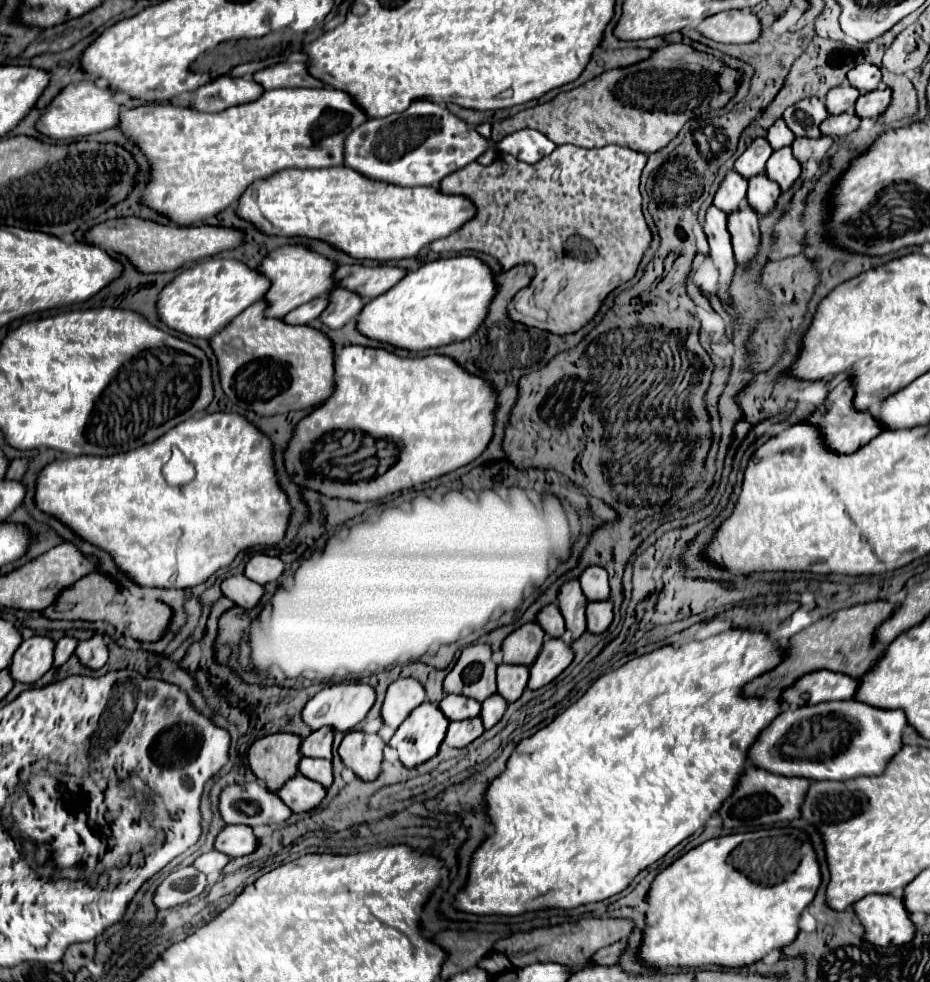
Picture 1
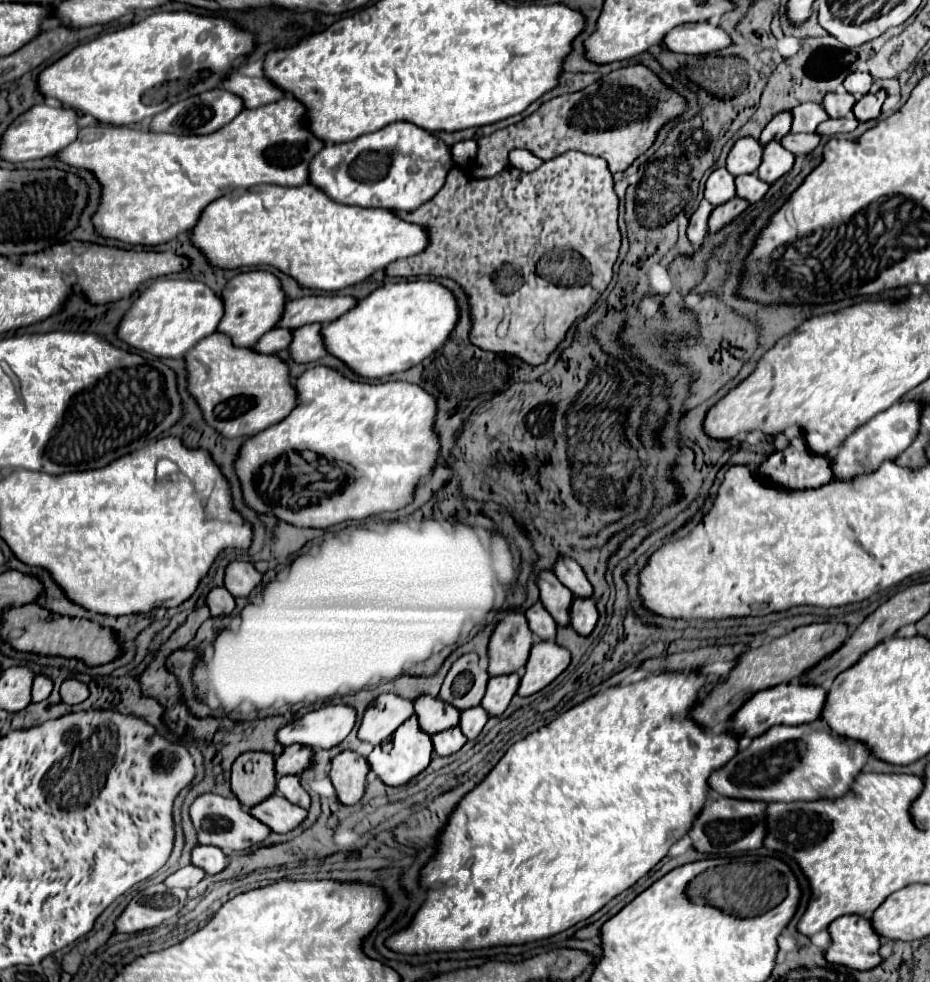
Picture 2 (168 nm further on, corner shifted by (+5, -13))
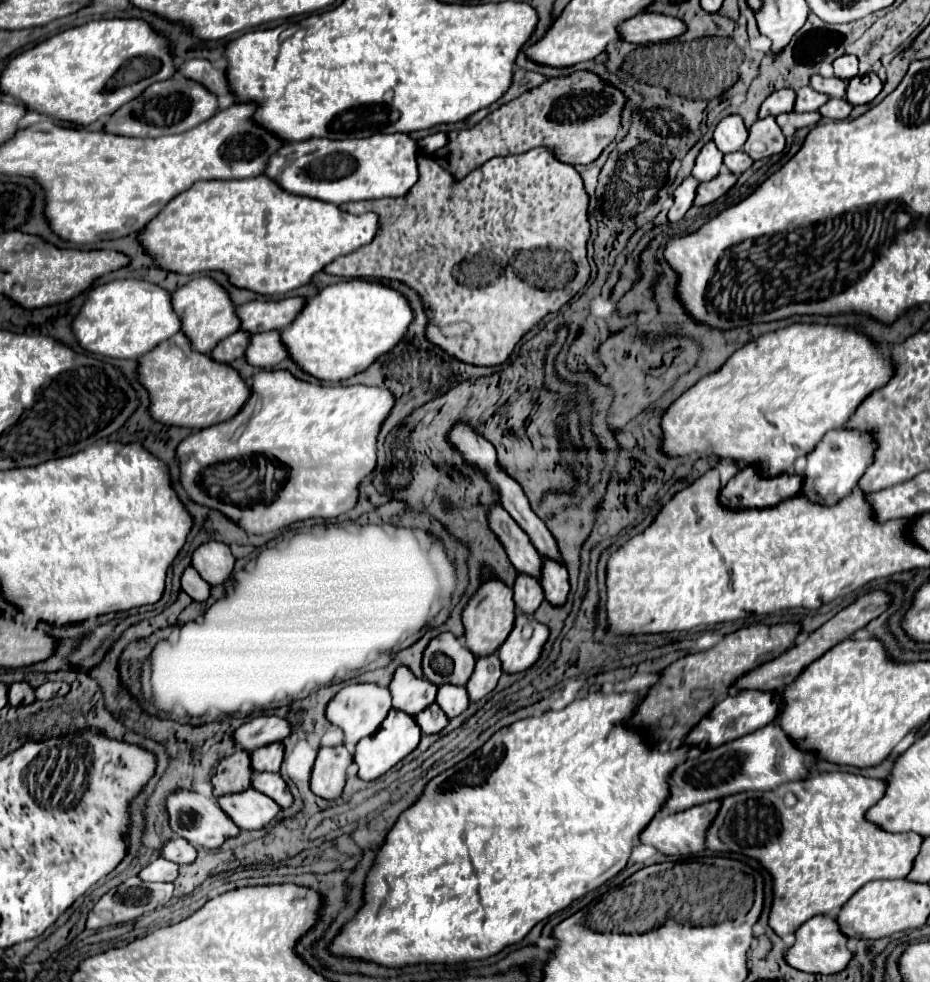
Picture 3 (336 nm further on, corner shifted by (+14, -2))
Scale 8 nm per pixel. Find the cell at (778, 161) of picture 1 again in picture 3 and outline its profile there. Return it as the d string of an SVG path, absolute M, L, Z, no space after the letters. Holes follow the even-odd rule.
M774 116L762 118L758 120L748 134L748 140L744 144L744 152L752 158L752 160L760 160L760 158L768 158L774 154L780 154L784 150L786 142L784 142L784 134L780 130L780 126L776 124Z

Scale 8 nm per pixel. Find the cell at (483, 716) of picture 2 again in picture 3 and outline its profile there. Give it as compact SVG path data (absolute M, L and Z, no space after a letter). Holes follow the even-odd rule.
M442 684L442 686L438 686L436 702L446 712L448 718L454 718L468 708L466 688L464 686L454 686L454 684Z

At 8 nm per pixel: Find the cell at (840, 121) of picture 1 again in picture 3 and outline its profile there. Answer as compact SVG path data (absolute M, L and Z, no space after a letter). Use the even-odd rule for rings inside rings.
M830 98L822 108L820 114L828 120L844 120L852 112L852 106L844 98Z

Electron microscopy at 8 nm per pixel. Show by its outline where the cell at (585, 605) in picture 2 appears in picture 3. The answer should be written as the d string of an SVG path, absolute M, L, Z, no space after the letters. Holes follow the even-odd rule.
M542 558L542 570L540 570L540 584L544 588L544 596L550 604L564 604L570 584L568 584L568 572L562 562L552 558Z

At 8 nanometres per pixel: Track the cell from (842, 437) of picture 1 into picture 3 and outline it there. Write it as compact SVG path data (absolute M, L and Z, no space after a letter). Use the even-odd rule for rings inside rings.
M742 468L738 474L722 488L720 504L728 510L740 508L772 508L782 500L798 494L800 476L776 476L772 480L762 480L756 468Z

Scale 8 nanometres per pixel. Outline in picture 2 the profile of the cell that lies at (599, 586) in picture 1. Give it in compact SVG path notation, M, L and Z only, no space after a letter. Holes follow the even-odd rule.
M569 557L559 559L555 563L555 575L559 581L565 583L565 587L569 587L573 597L589 599L593 595L593 585L589 583L587 575L583 573L583 569L573 559L569 559Z

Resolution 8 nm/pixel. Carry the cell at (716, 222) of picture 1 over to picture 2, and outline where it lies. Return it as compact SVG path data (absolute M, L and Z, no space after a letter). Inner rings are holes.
M701 201L699 209L697 209L697 211L691 215L691 219L689 219L687 237L689 237L689 241L693 243L693 247L697 247L697 249L701 249L701 245L703 245L707 233L709 233L709 225L707 225L707 223L709 223L711 211L713 211L711 203Z

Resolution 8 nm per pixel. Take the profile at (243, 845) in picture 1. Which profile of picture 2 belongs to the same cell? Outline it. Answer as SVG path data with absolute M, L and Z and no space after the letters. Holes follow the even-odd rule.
M197 845L193 849L191 863L197 865L197 867L201 867L209 875L215 875L215 873L221 873L227 867L229 859L227 859L227 855L219 847L213 847L213 845Z

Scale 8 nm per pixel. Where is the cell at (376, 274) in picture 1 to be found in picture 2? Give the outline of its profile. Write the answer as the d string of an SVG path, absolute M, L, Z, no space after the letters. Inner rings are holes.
M307 295L287 303L287 315L283 315L281 327L303 327L307 323L331 323L351 311L359 303L349 295Z

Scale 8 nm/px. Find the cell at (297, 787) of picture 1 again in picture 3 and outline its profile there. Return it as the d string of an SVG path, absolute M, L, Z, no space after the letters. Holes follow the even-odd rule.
M252 788L238 794L220 796L218 806L240 830L260 830L280 812L274 800L254 792Z

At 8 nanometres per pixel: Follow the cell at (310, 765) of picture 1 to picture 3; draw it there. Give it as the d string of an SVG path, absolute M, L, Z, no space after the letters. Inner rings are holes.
M254 772L252 774L252 788L256 792L262 792L270 796L280 808L288 808L292 804L292 794L286 788L286 782L280 778L280 774L270 772Z

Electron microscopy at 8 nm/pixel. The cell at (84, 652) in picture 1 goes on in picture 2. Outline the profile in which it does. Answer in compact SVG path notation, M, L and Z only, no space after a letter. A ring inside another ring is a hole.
M65 679L61 683L61 699L69 705L75 705L75 703L81 703L89 697L89 687L87 683L79 681L79 679Z

